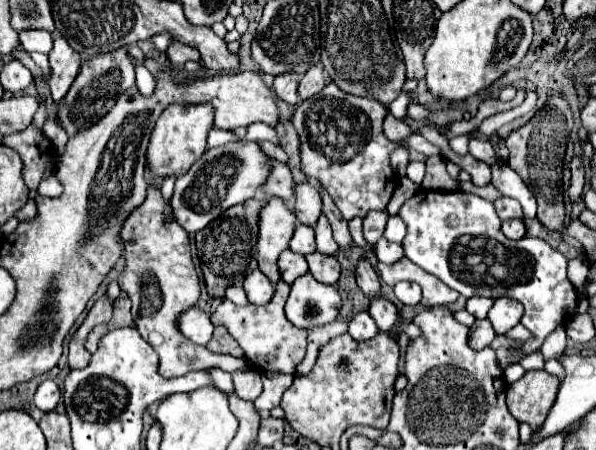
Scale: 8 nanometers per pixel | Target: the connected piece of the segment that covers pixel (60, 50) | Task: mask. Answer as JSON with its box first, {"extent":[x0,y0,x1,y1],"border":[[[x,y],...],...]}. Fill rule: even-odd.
{"extent":[48,36,80,102],"border":[[[62,36],[54,40],[54,48],[50,52],[50,68],[52,68],[52,74],[48,80],[50,94],[54,102],[60,102],[66,96],[68,88],[72,86],[76,72],[80,70],[78,52],[74,52]]]}

